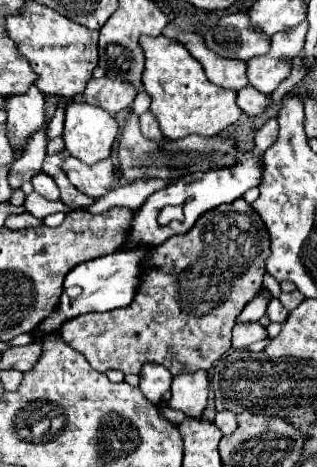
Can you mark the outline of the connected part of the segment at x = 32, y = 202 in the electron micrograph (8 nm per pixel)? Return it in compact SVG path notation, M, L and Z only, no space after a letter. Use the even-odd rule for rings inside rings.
M33 192L33 194L29 194L27 198L25 198L25 210L29 212L29 214L33 214L35 218L39 218L39 220L45 220L45 216L49 216L49 214L53 214L53 212L67 212L67 208L65 208L65 204L61 202L61 200L57 200L57 202L53 202L53 200L45 200L41 194L37 194L37 192Z

